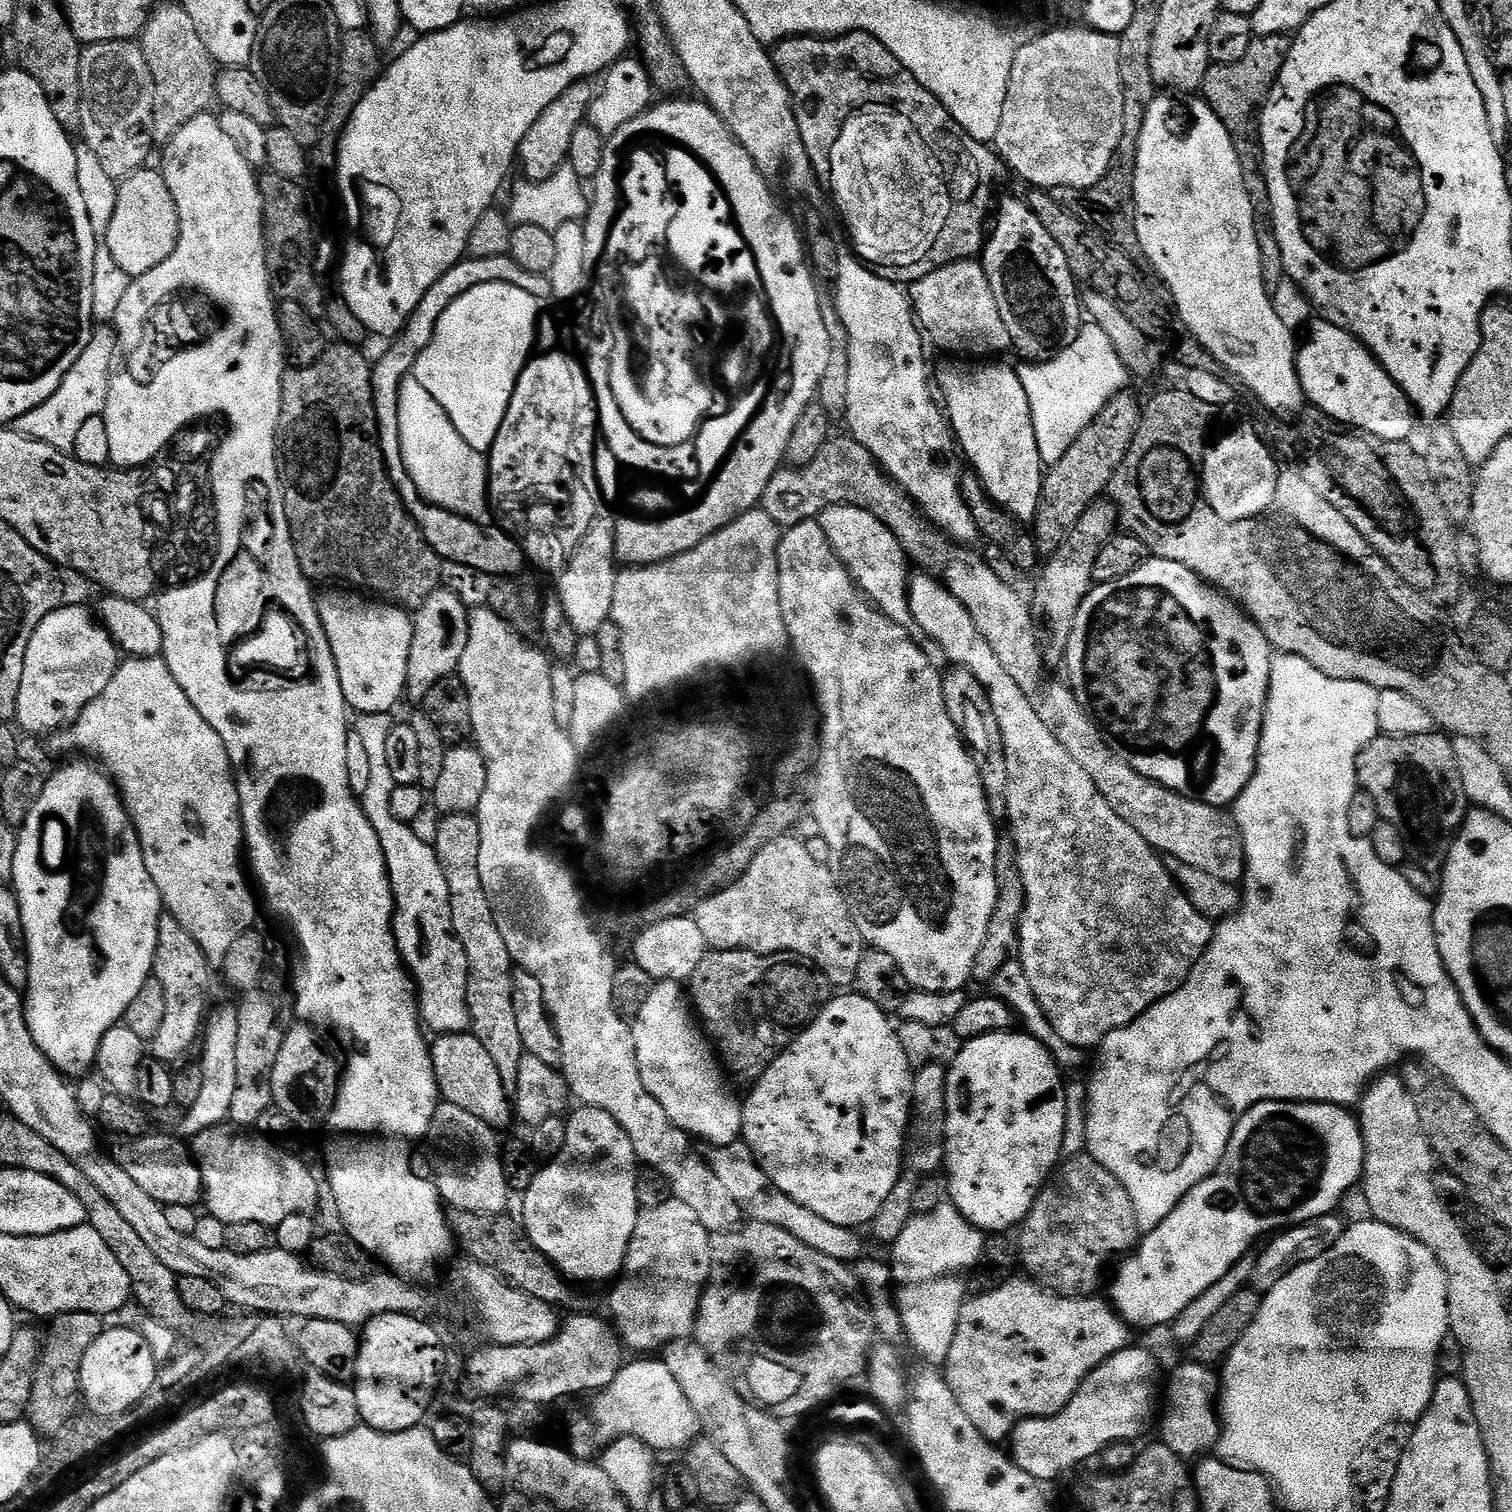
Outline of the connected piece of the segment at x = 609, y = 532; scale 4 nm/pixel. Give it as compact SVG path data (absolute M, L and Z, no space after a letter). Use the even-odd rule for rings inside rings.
M597 519L558 576L558 603L562 610L566 610L566 618L570 618L572 629L581 634L595 634L602 625L609 623L614 606L614 582L618 571L615 526L611 519L604 519Z

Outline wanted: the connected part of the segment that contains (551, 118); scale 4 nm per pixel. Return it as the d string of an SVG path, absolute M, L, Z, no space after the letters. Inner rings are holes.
M581 82L572 84L542 114L538 117L538 122L530 126L530 131L526 133L526 138L522 138L518 153L518 168L524 171L523 175L529 180L545 180L556 173L559 168L565 167L568 155L570 154L570 142L574 138L574 130L585 123L589 115L594 99L594 88L591 83Z

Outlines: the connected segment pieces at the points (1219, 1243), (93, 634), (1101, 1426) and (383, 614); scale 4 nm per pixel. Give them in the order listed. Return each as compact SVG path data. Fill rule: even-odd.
M1267 1100L1261 1104L1256 1104L1249 1112L1243 1113L1235 1121L1232 1137L1226 1146L1226 1154L1222 1158L1222 1162L1217 1166L1215 1172L1211 1176L1207 1176L1202 1182L1198 1182L1198 1186L1194 1186L1194 1190L1190 1190L1190 1194L1186 1194L1182 1198L1182 1202L1174 1209L1172 1213L1153 1232L1147 1233L1141 1239L1138 1247L1123 1261L1124 1265L1116 1272L1116 1277L1112 1280L1112 1296L1110 1295L1110 1303L1120 1317L1124 1319L1125 1324L1136 1328L1160 1328L1171 1325L1178 1314L1182 1314L1182 1310L1186 1310L1186 1306L1190 1306L1190 1302L1194 1302L1194 1298L1198 1298L1198 1294L1206 1294L1206 1290L1210 1290L1210 1286L1214 1286L1214 1282L1218 1282L1218 1278L1226 1278L1226 1274L1240 1260L1245 1259L1249 1255L1248 1252L1263 1236L1271 1237L1273 1234L1279 1234L1287 1229L1295 1228L1298 1224L1305 1224L1314 1218L1322 1218L1323 1216L1333 1215L1337 1211L1336 1208L1344 1200L1344 1195L1351 1190L1352 1187L1361 1183L1364 1174L1364 1135L1360 1129L1359 1119L1355 1115L1352 1116L1347 1107L1338 1104L1318 1104L1315 1102L1293 1102L1290 1100Z
M65 603L55 608L42 622L38 622L38 630L30 634L30 646L26 646L26 662L22 666L22 686L18 686L18 706L15 723L21 733L29 732L32 736L55 734L75 722L106 686L110 686L110 678L120 669L122 653L112 641L112 635L103 623L88 608L80 604Z
M1129 1346L1122 1349L1120 1352L1115 1352L1110 1359L1105 1360L1104 1363L1099 1364L1089 1376L1080 1384L1080 1388L1070 1398L1070 1402L1065 1406L1062 1411L1057 1412L1055 1416L1037 1416L1034 1420L1021 1420L1017 1424L1015 1430L1010 1437L1010 1455L1016 1464L1022 1470L1026 1470L1026 1474L1033 1476L1035 1480L1047 1482L1047 1480L1056 1480L1063 1472L1068 1472L1071 1468L1079 1466L1083 1460L1088 1460L1091 1456L1094 1458L1099 1457L1105 1448L1110 1447L1112 1444L1117 1444L1120 1441L1139 1441L1139 1436L1144 1436L1148 1432L1148 1427L1152 1424L1152 1415L1156 1412L1156 1360L1144 1348L1135 1348Z
M348 590L336 591L340 592L321 595L316 601L316 609L338 666L344 700L356 714L391 713L408 687L406 666L412 645L413 617L391 602L363 600L360 597L363 595Z

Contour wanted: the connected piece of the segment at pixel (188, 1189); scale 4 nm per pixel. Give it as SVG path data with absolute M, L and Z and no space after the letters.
M141 1136L129 1148L118 1154L118 1161L134 1182L150 1194L159 1204L165 1206L196 1206L202 1200L204 1179L199 1163L190 1155L190 1148L183 1144L183 1139L175 1140L172 1136Z

